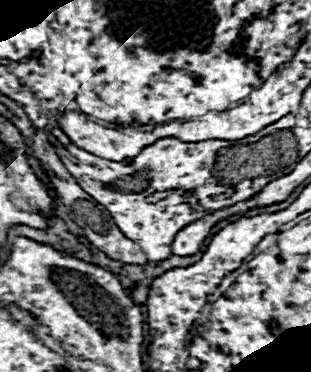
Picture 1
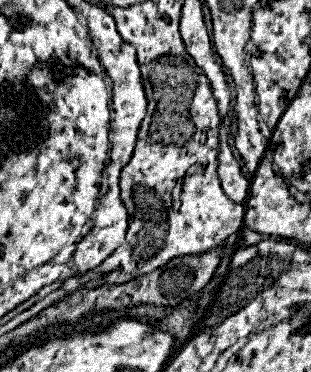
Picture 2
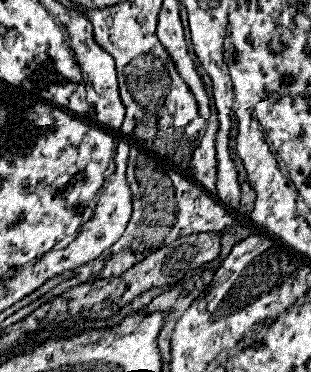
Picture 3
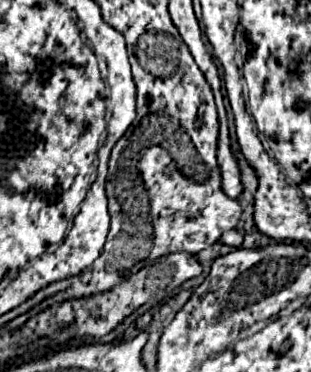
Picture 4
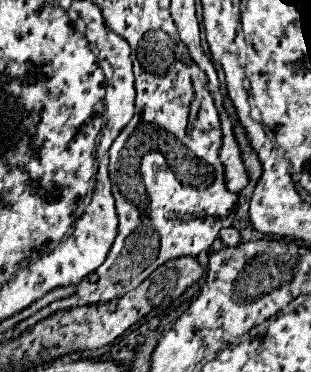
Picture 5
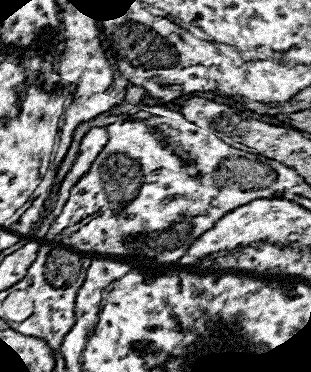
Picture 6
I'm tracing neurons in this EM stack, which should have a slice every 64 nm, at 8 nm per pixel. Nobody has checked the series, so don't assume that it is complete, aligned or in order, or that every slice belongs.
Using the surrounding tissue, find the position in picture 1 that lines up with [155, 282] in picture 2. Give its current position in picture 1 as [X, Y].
[76, 196]

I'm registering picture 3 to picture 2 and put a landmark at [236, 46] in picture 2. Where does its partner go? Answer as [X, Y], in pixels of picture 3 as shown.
[212, 50]

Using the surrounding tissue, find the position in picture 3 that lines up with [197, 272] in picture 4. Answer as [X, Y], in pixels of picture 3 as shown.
[215, 256]

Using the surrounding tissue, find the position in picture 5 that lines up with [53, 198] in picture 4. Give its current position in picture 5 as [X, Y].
[53, 197]

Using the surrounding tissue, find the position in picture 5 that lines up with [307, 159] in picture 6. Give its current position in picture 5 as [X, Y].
[83, 336]

